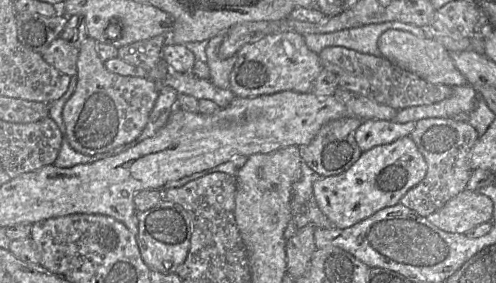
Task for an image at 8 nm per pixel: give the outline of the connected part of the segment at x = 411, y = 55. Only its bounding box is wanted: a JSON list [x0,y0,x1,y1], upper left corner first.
[377,29,467,87]

